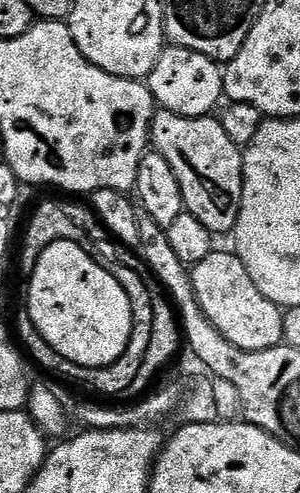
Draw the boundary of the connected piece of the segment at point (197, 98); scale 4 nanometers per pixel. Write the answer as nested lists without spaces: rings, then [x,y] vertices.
[[[179,47],[165,48],[158,63],[147,75],[146,84],[152,100],[163,112],[183,117],[206,117],[224,97],[224,75],[221,66],[198,51]]]

